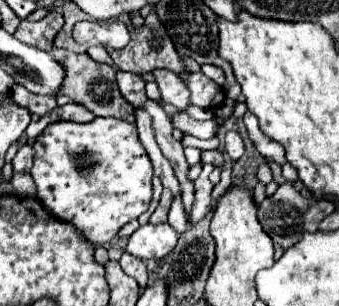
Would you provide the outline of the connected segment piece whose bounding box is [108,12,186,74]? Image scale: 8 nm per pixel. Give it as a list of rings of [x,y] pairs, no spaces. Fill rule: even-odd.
[[[154,12],[148,14],[148,18],[144,20],[144,24],[140,28],[134,28],[130,24],[130,16],[128,14],[122,14],[120,16],[120,22],[124,22],[128,28],[130,28],[130,42],[126,48],[122,50],[108,50],[110,58],[114,60],[114,64],[120,68],[120,70],[128,70],[128,72],[136,72],[136,74],[142,74],[142,72],[152,72],[156,68],[168,68],[172,72],[184,72],[186,66],[182,64],[180,60],[180,54],[176,52],[170,36],[166,34],[164,26],[160,24],[158,16]]]

